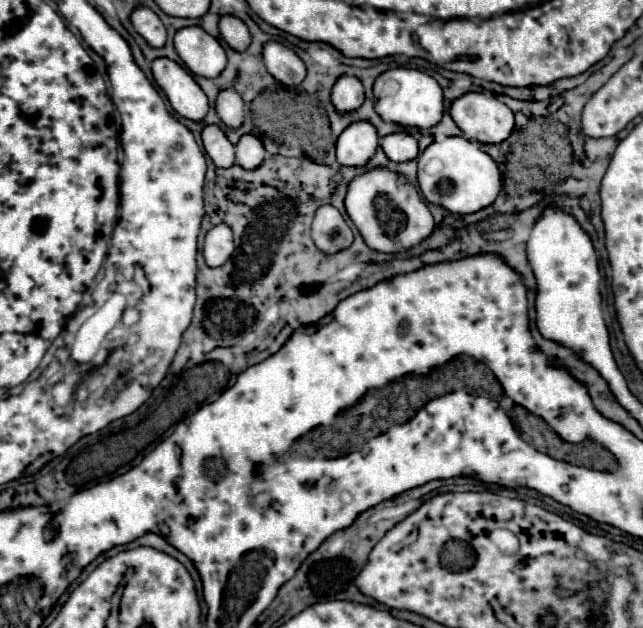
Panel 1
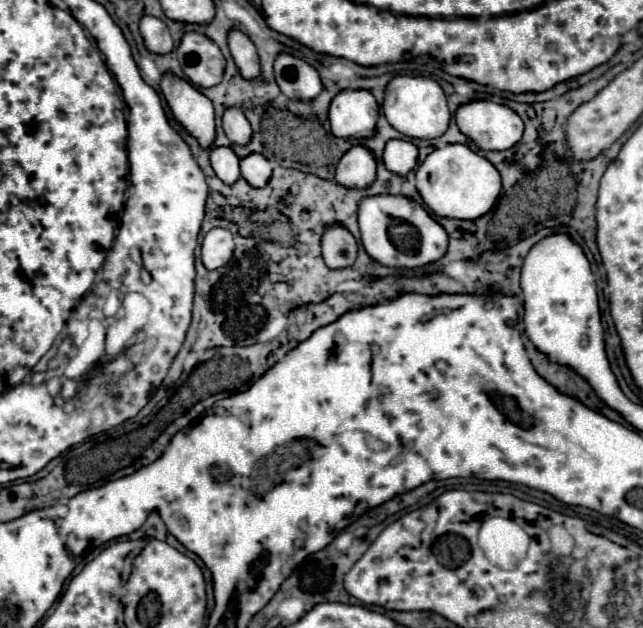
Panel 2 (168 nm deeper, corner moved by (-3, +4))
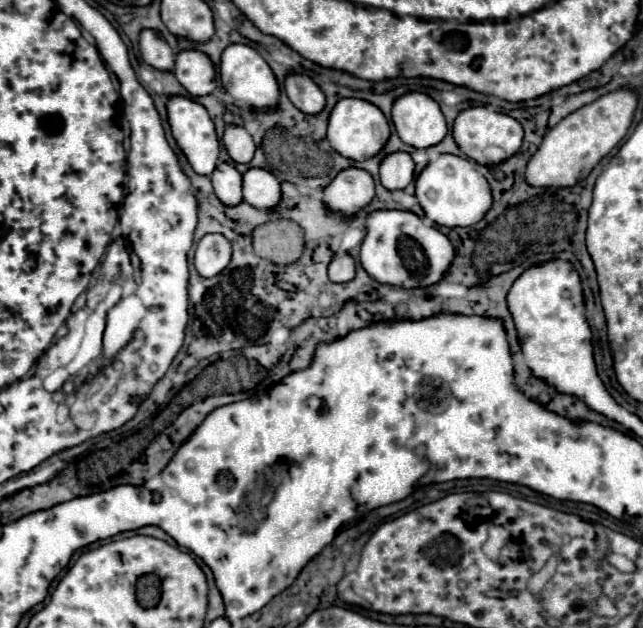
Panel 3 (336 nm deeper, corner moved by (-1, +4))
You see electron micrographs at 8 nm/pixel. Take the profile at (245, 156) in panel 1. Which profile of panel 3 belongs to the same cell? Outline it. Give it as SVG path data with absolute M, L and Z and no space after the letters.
M249 169L243 175L243 201L255 209L275 209L281 203L279 179L265 169Z

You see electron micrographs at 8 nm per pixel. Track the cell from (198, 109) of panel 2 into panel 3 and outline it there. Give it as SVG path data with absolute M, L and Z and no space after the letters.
M171 97L167 103L167 113L169 113L171 135L177 141L183 155L187 157L193 171L201 173L201 175L211 175L213 169L217 167L217 159L219 159L219 141L217 141L215 125L213 125L207 109L187 97Z

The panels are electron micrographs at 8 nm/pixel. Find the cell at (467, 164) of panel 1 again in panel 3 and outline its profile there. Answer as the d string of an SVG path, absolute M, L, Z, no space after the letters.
M439 155L435 163L427 165L415 181L415 195L427 219L441 227L475 225L485 217L493 203L487 179L469 161L455 155Z

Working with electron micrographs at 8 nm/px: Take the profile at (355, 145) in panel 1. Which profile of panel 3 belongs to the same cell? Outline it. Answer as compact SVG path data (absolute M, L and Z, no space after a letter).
M363 169L341 171L323 191L323 203L331 213L353 217L359 209L367 207L375 197L373 179Z

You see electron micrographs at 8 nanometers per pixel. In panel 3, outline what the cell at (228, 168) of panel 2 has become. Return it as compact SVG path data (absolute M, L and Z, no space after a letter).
M219 163L211 175L213 191L223 205L239 205L243 201L241 195L241 173L227 163Z

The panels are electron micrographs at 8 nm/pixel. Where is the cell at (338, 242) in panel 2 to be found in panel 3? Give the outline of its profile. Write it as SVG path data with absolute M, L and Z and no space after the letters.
M351 255L335 257L329 265L329 279L333 283L347 283L355 277L355 261Z

